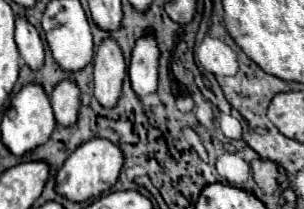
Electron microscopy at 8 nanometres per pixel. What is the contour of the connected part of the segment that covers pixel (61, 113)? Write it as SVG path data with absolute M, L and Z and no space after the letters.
M70 80L60 82L50 96L50 104L52 104L52 110L54 110L56 124L72 126L78 120L78 108L80 108L78 86Z

